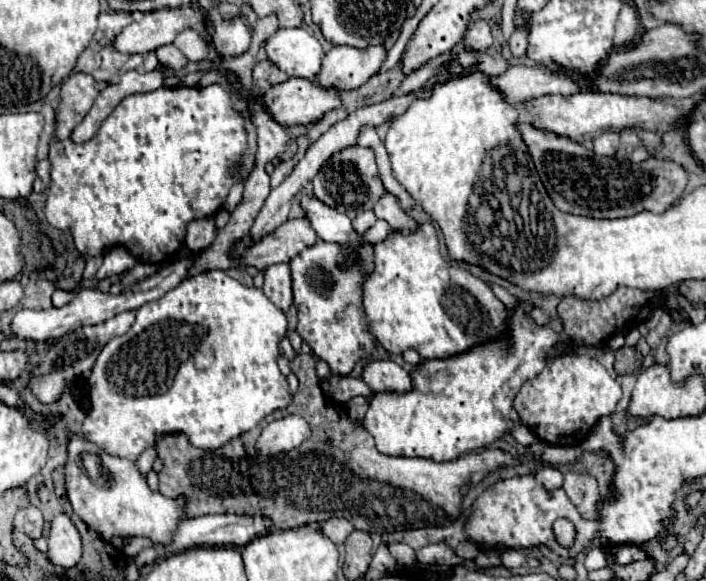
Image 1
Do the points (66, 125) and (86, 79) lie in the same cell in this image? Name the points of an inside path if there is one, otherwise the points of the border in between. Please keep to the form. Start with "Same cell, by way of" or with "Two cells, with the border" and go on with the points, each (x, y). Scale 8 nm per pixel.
Same cell, by way of (73, 80)

